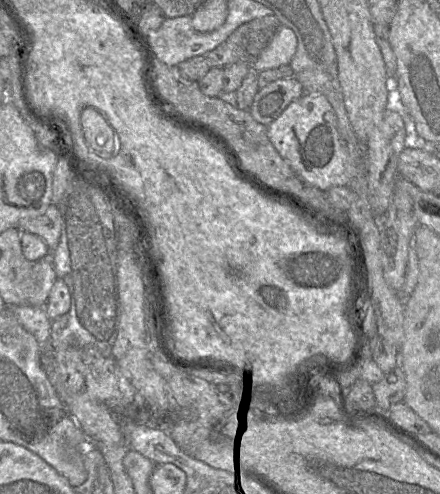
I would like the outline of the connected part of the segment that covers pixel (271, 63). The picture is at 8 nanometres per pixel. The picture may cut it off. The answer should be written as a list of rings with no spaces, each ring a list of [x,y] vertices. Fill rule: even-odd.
[[[280,25],[271,42],[254,64],[254,69],[262,72],[290,64],[297,50],[297,37],[293,30]]]

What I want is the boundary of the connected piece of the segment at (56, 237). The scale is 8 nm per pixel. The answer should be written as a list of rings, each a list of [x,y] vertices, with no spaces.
[[[51,204],[39,217],[21,220],[18,229],[39,236],[48,245],[50,252],[54,251],[59,244],[62,231],[62,219],[57,205]]]

